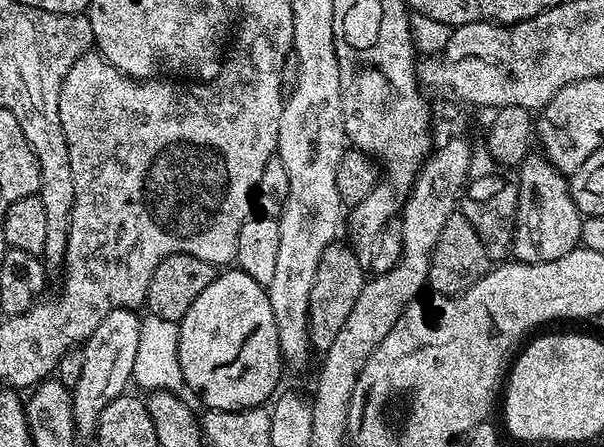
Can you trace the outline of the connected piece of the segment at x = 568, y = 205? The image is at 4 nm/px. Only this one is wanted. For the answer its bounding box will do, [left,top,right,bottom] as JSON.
[511,153,584,263]

